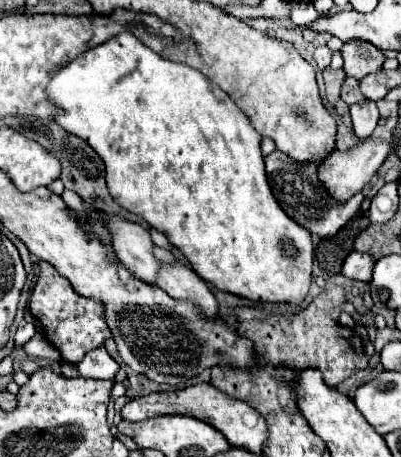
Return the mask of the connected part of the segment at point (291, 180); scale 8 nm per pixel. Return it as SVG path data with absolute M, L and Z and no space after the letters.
M275 150L273 154L269 154L265 158L265 168L267 168L267 178L271 184L271 190L275 194L275 200L279 202L279 206L285 210L285 214L295 220L299 226L303 226L305 230L309 230L313 236L319 238L331 238L339 232L339 228L353 218L353 214L361 208L363 202L363 194L357 192L353 198L349 198L347 202L337 202L329 190L323 186L323 182L319 184L319 164L317 162L305 162L299 164L295 160L291 160L287 154Z

